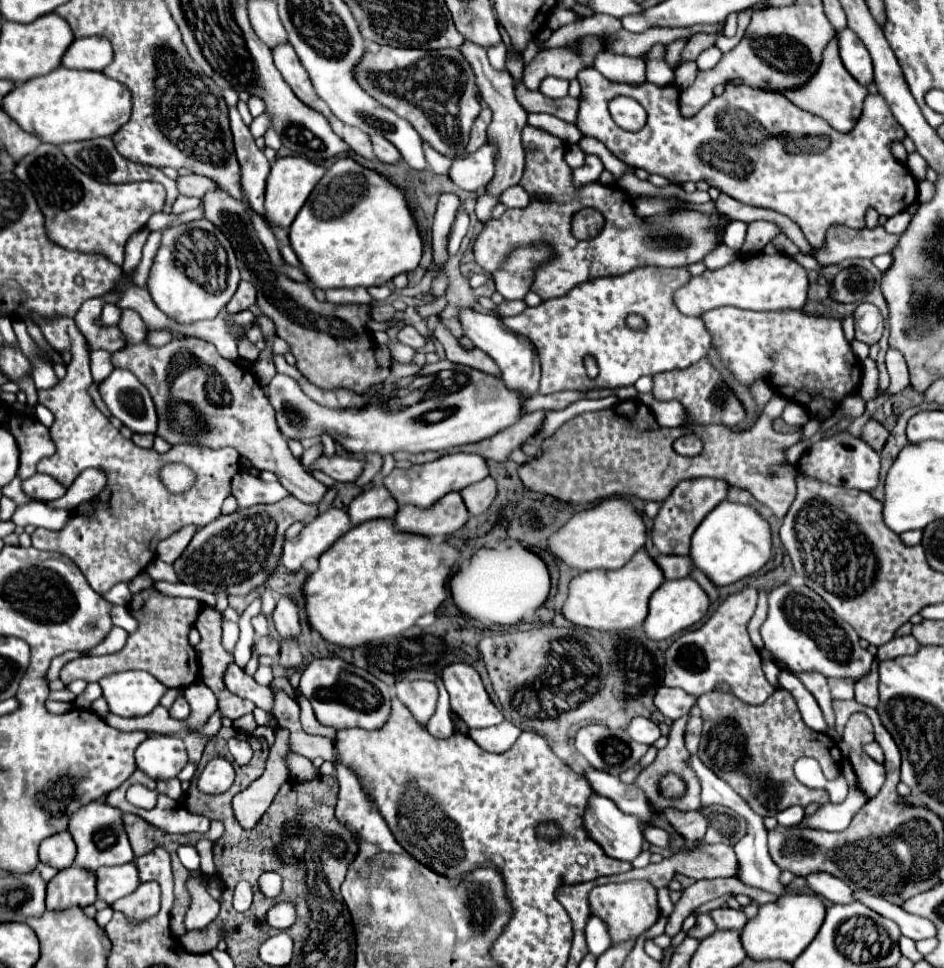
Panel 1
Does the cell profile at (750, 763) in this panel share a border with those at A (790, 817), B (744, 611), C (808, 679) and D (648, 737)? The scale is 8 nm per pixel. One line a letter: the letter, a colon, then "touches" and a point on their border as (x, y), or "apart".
A: touches (789, 807)
B: touches (749, 703)
C: touches (832, 736)
D: apart

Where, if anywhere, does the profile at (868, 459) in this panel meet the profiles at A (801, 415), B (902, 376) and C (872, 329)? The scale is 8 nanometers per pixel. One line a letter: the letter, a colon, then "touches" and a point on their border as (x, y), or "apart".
A: apart
B: apart
C: apart

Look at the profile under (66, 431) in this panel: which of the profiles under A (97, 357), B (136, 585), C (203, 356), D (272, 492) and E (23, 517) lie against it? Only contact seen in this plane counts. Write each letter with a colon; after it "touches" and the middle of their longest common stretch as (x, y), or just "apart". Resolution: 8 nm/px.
A: touches (89, 367)
B: touches (136, 576)
C: touches (208, 446)
D: touches (232, 480)
E: touches (53, 529)

